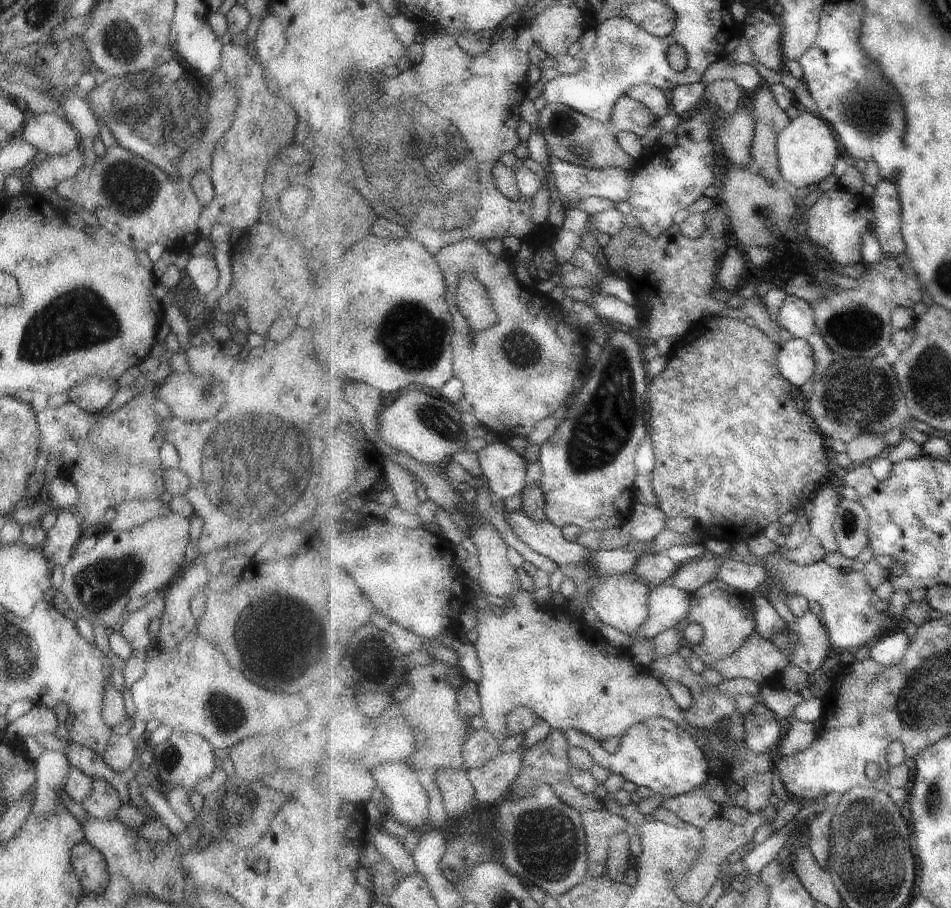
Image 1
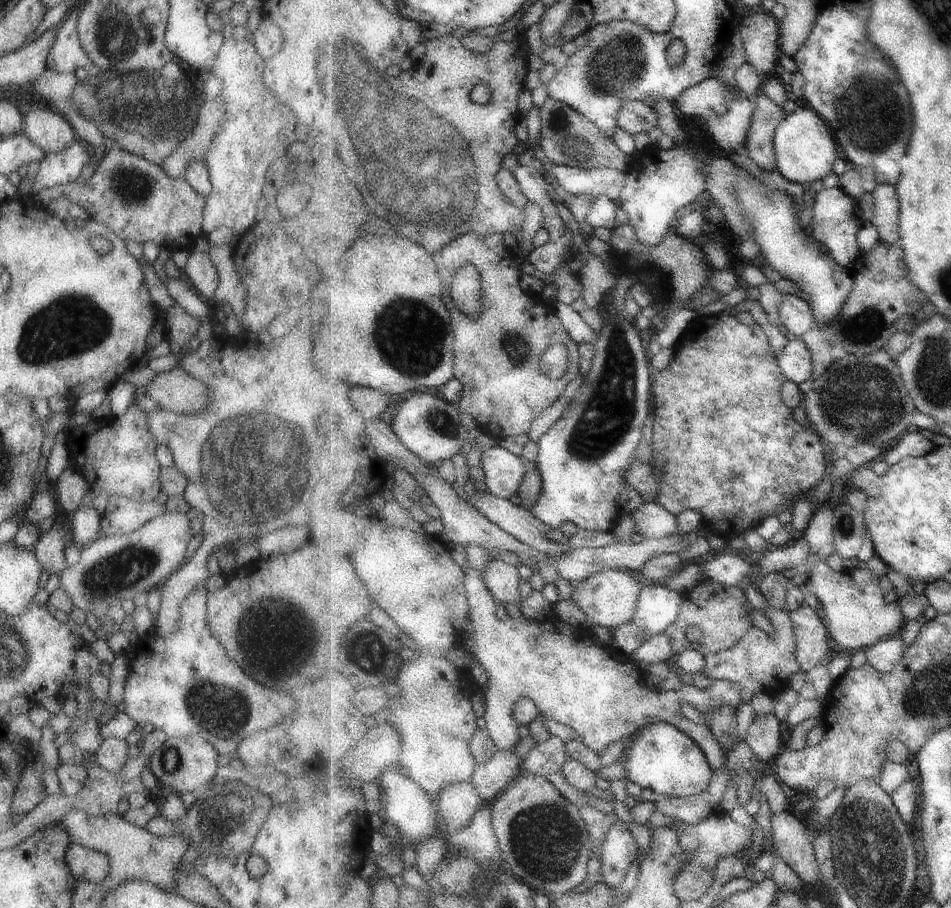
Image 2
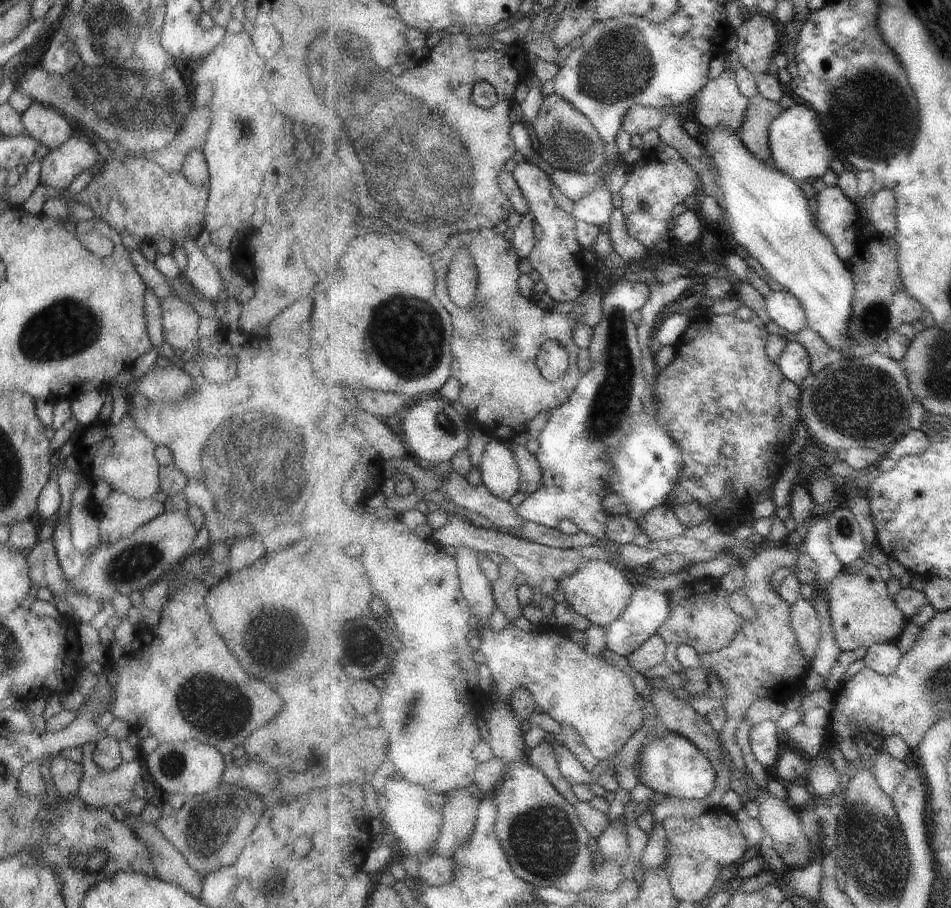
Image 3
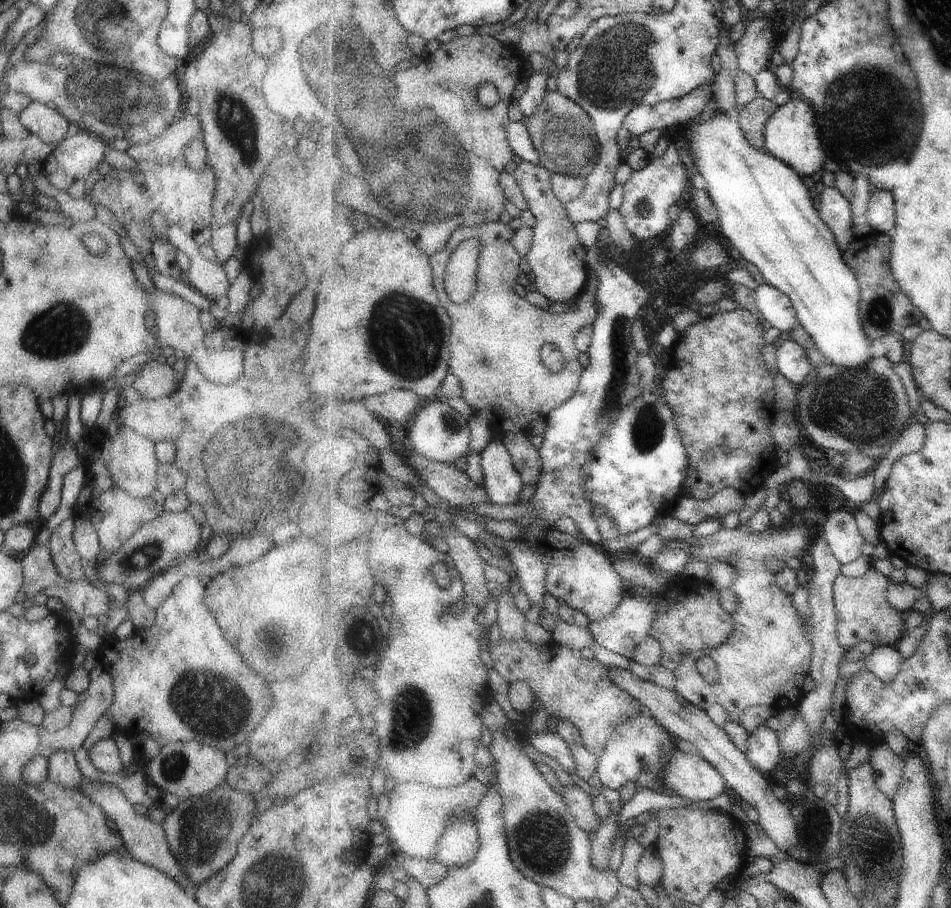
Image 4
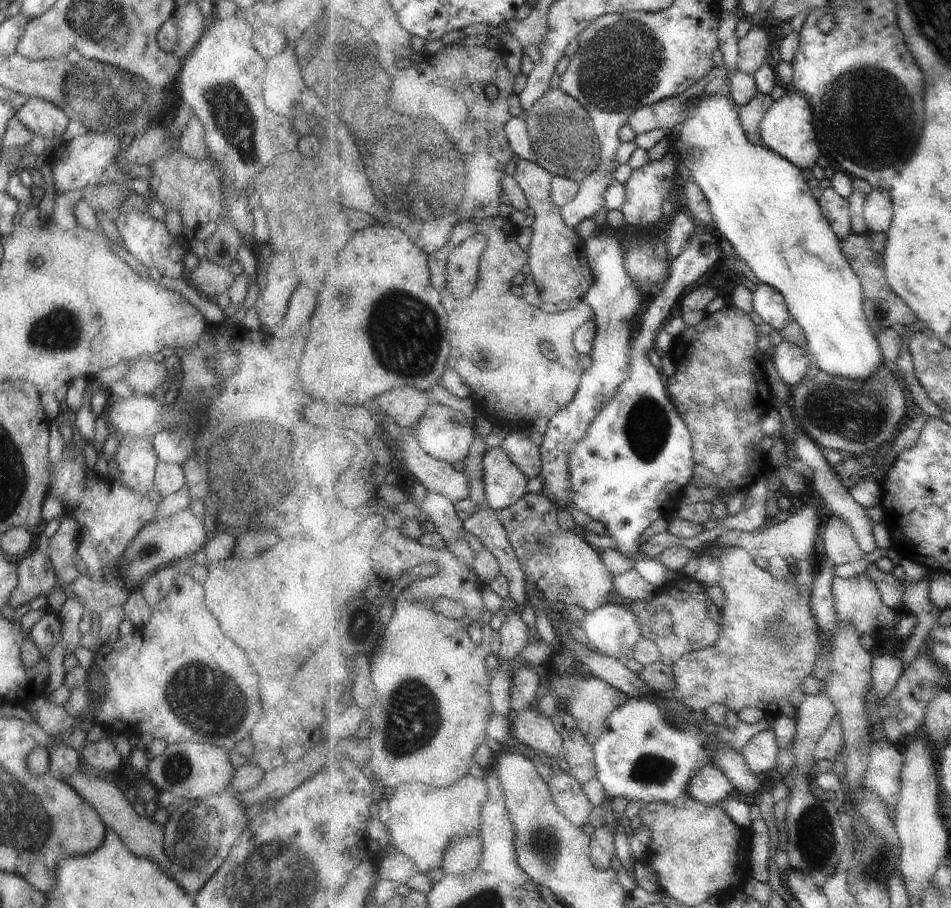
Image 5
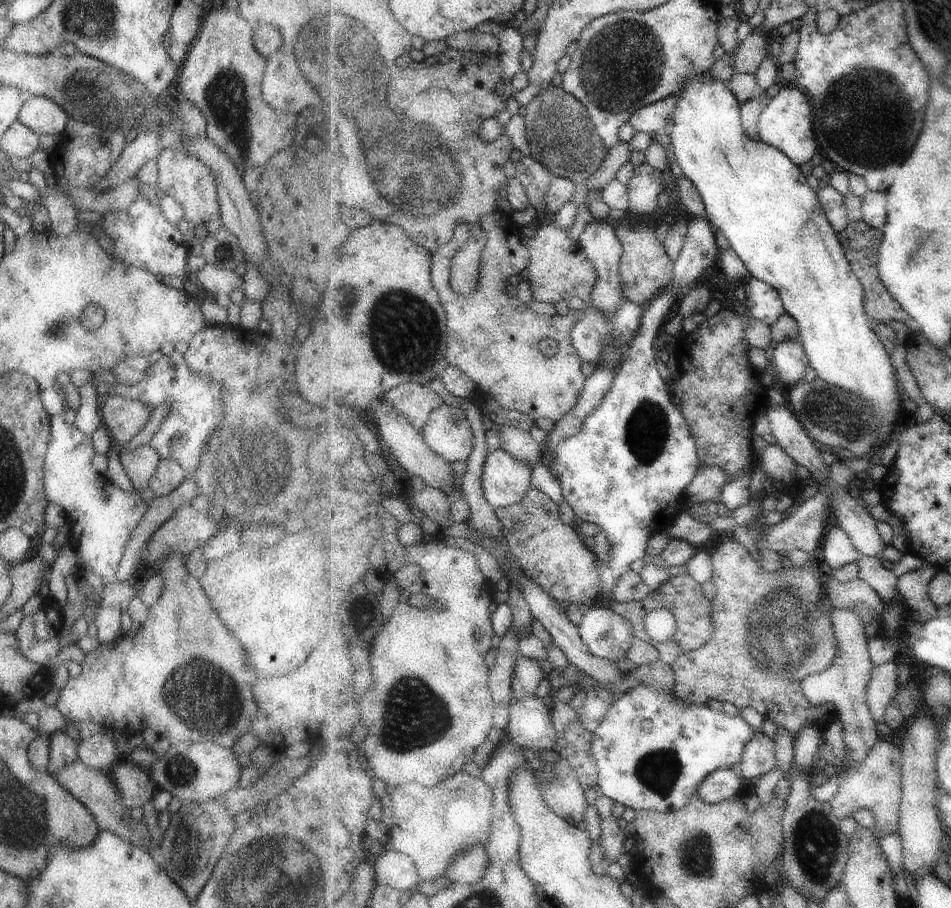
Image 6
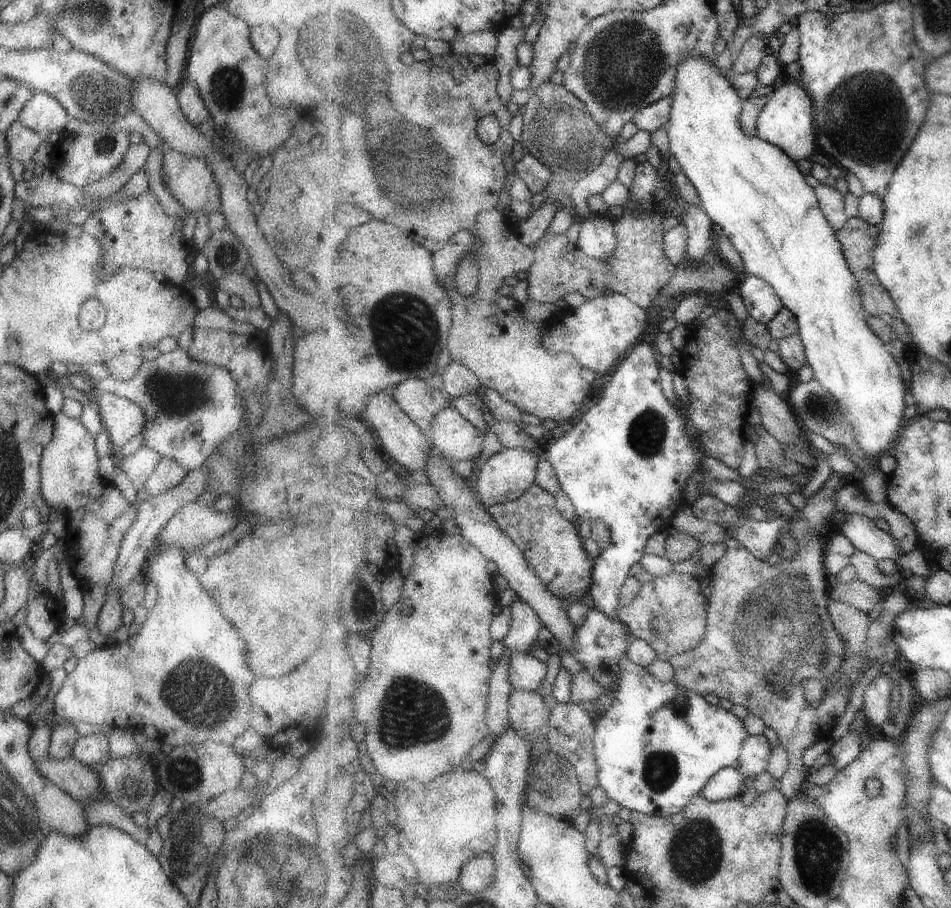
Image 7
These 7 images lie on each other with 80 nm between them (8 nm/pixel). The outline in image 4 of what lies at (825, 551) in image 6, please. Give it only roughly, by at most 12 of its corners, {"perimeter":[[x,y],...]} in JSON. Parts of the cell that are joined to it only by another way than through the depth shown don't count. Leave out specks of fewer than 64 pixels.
{"perimeter":[[833,510],[823,526],[842,564],[866,545],[853,511]]}

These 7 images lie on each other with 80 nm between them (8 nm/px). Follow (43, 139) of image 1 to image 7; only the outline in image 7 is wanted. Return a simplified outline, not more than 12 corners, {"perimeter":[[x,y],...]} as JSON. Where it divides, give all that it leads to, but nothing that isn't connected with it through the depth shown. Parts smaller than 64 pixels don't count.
{"perimeter":[[33,93],[16,121],[60,133],[69,116],[55,97]]}

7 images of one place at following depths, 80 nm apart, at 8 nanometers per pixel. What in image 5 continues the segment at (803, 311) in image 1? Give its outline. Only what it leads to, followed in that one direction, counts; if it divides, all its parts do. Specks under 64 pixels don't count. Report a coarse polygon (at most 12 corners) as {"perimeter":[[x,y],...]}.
{"perimeter":[[756,287],[754,309],[779,331],[793,320],[783,293]]}

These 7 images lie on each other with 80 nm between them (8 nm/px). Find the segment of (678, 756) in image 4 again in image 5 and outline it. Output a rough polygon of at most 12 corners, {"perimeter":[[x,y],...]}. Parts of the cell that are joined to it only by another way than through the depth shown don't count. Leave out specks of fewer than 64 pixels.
{"perimeter":[[705,765],[692,776],[687,797],[713,805],[736,786],[724,771]]}

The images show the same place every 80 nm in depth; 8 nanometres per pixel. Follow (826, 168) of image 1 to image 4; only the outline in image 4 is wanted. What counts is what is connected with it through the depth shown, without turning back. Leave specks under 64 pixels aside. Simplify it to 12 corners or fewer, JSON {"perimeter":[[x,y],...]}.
{"perimeter":[[779,106],[764,130],[766,150],[801,176],[828,154],[813,106]]}

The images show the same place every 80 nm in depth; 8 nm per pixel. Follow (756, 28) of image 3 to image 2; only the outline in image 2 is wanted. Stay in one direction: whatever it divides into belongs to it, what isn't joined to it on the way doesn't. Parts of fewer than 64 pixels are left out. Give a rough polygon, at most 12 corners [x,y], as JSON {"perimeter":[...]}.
{"perimeter":[[771,13],[742,18],[738,38],[747,63],[768,77],[781,56]]}

